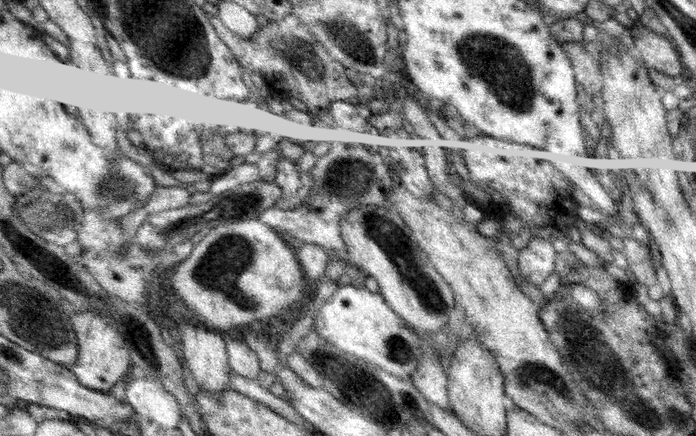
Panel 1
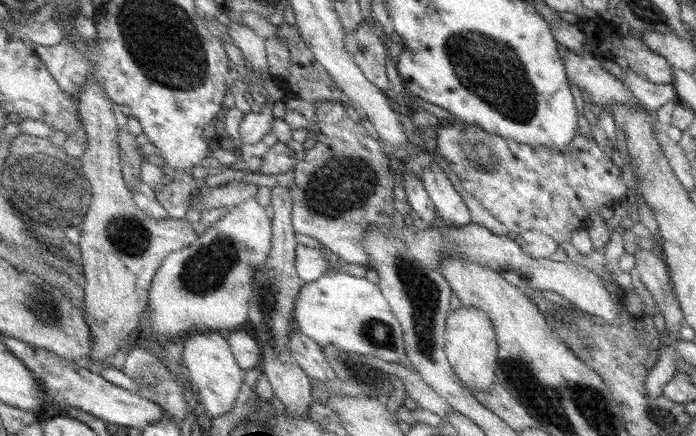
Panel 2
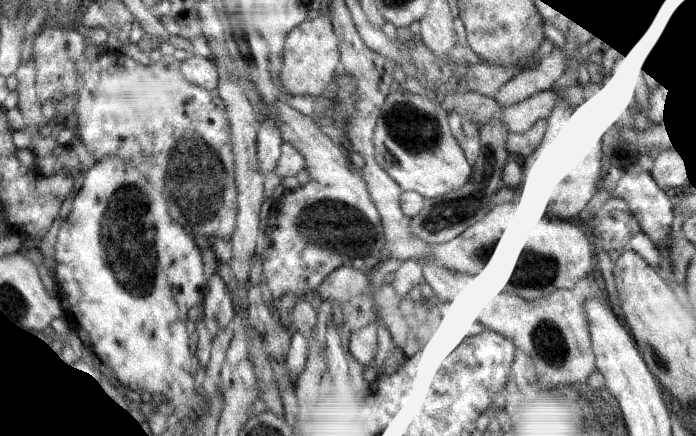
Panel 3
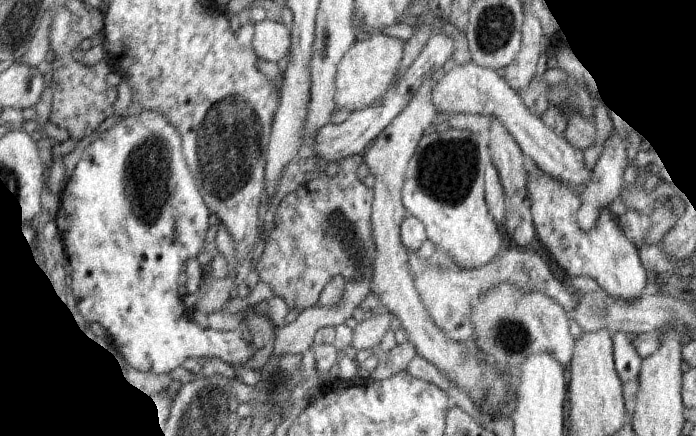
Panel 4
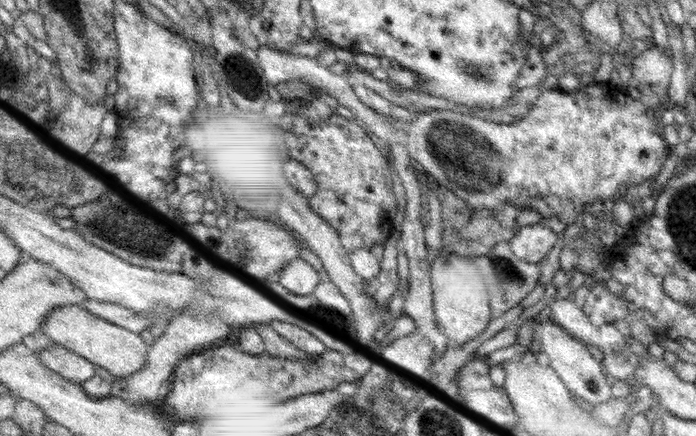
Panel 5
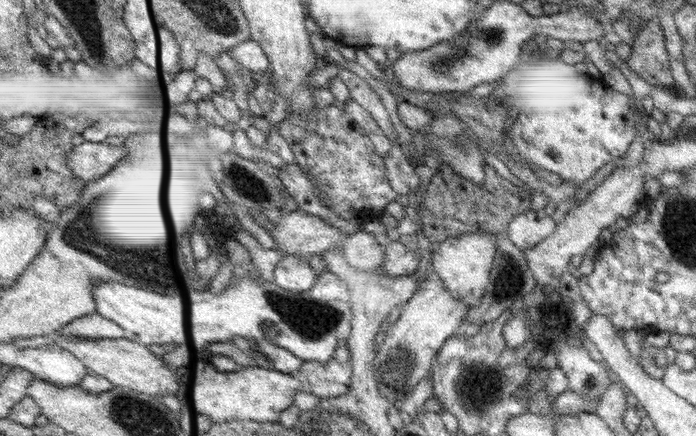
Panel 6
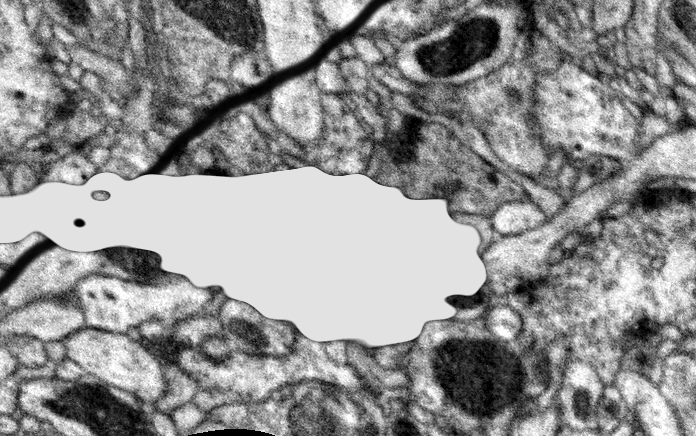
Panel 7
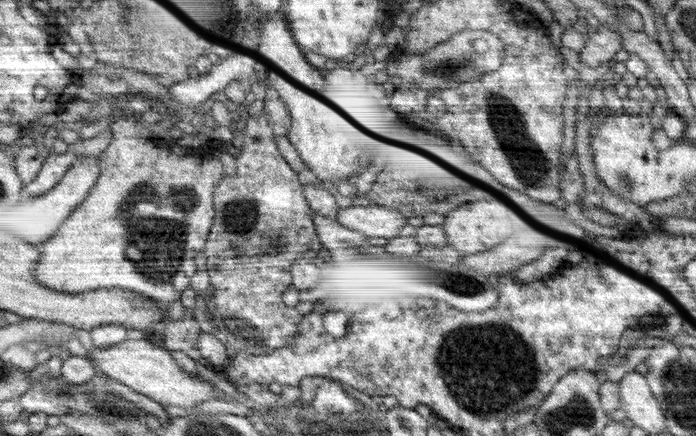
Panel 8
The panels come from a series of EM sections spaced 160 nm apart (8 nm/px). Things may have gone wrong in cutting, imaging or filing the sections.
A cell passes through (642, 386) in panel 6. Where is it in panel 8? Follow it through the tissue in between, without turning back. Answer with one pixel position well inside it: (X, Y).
(635, 401)

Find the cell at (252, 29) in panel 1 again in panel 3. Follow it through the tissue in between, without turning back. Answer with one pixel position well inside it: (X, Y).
(306, 385)

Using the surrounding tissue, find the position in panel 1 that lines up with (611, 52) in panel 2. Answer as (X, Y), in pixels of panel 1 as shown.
(614, 44)

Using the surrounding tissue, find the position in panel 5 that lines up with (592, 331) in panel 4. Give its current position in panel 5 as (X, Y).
(132, 352)

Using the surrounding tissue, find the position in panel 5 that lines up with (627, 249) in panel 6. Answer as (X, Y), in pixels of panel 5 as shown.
(629, 254)

